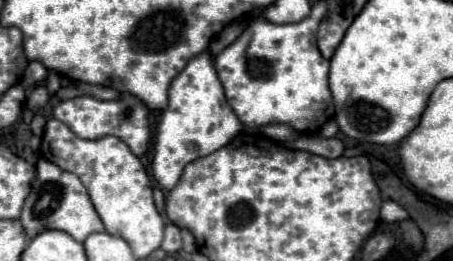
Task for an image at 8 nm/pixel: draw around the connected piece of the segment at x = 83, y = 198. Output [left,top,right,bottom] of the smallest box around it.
[20,159,104,243]

